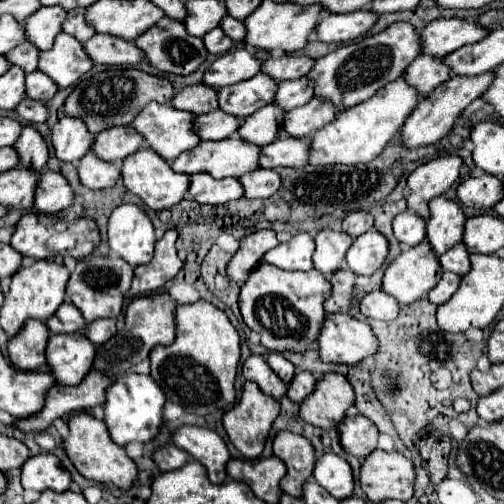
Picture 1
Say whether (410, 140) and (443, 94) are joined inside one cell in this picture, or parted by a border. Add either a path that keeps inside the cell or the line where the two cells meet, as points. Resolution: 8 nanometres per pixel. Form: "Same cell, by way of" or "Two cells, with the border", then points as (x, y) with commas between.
Same cell, by way of (427, 121)

